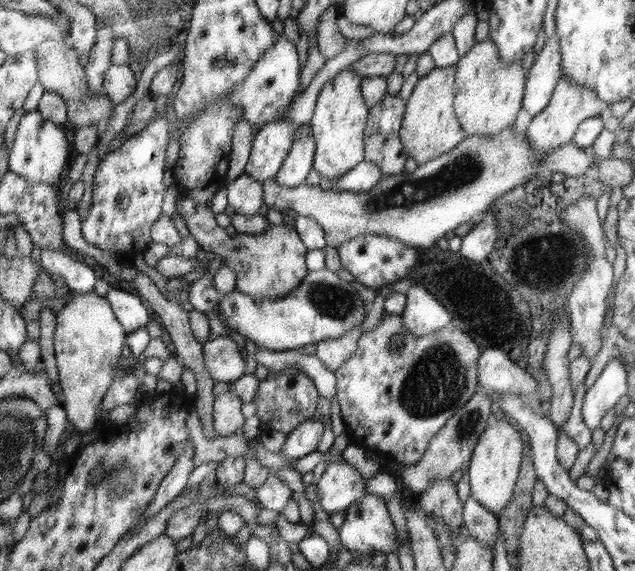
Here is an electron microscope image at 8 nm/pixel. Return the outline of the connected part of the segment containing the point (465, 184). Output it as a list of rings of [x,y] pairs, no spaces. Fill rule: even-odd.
[[[513,124],[493,136],[466,137],[458,146],[446,154],[441,154],[434,160],[417,165],[412,173],[402,172],[397,175],[384,175],[383,179],[372,190],[364,192],[340,191],[336,188],[322,189],[320,185],[301,184],[296,188],[284,188],[275,178],[263,182],[264,202],[278,211],[285,213],[294,210],[299,215],[309,216],[316,220],[325,232],[327,246],[337,249],[343,242],[360,235],[379,234],[399,240],[408,246],[428,248],[435,244],[448,230],[455,230],[460,224],[469,222],[472,216],[484,214],[494,205],[496,198],[500,198],[509,190],[515,189],[534,177],[537,172],[550,170],[562,172],[566,177],[576,177],[591,174],[592,166],[597,162],[597,155],[593,149],[583,149],[573,142],[557,148],[555,152],[539,152],[529,143],[527,134],[521,136]]]

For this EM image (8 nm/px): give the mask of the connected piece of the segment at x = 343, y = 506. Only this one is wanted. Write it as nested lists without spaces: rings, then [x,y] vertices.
[[[330,463],[317,484],[317,496],[322,508],[330,514],[345,512],[366,496],[364,481],[351,463]]]

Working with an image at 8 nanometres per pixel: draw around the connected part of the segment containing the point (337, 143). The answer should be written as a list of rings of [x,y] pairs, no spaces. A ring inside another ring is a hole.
[[[351,65],[338,73],[322,87],[309,122],[315,138],[313,168],[333,184],[356,168],[366,157],[364,129],[370,120],[370,107],[363,99],[363,80],[364,76],[357,74]]]

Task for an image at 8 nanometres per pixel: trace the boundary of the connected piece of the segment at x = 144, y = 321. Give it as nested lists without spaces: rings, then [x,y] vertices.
[[[110,287],[105,298],[108,300],[115,318],[129,334],[145,328],[153,319],[150,310],[146,308],[139,295],[130,294],[121,288]]]

